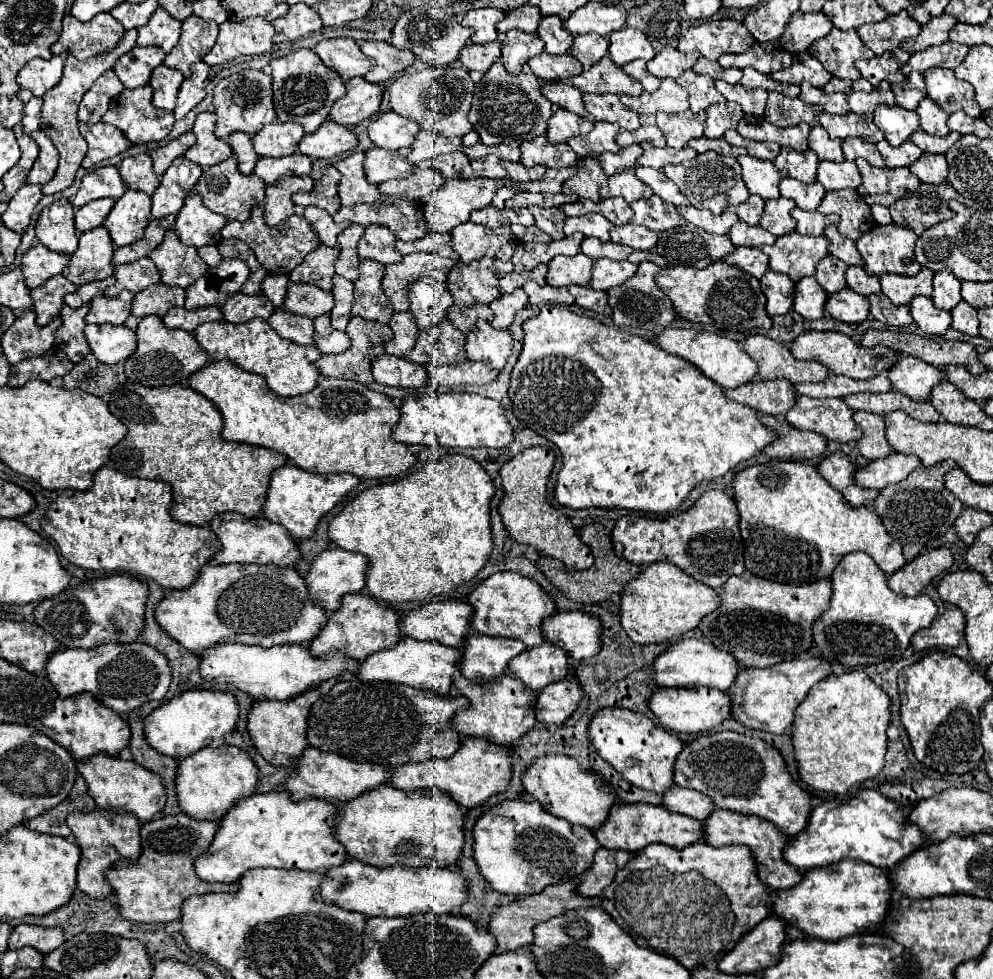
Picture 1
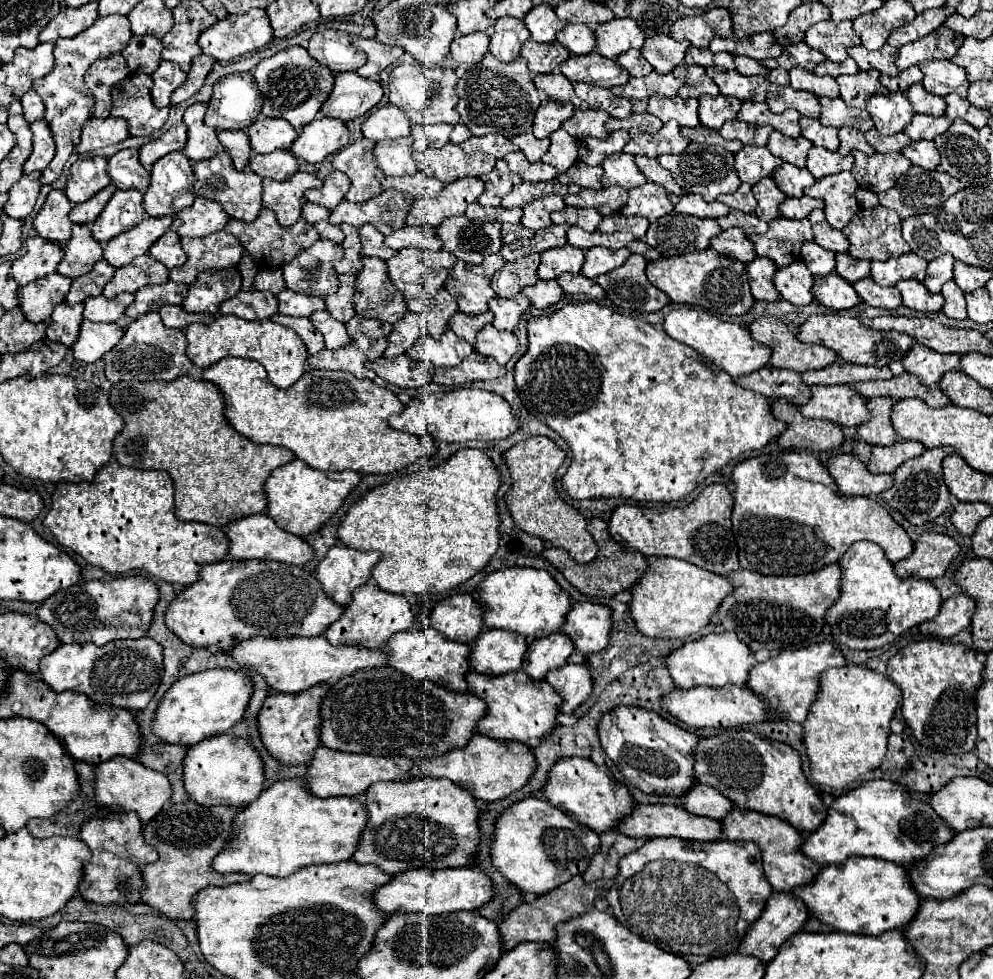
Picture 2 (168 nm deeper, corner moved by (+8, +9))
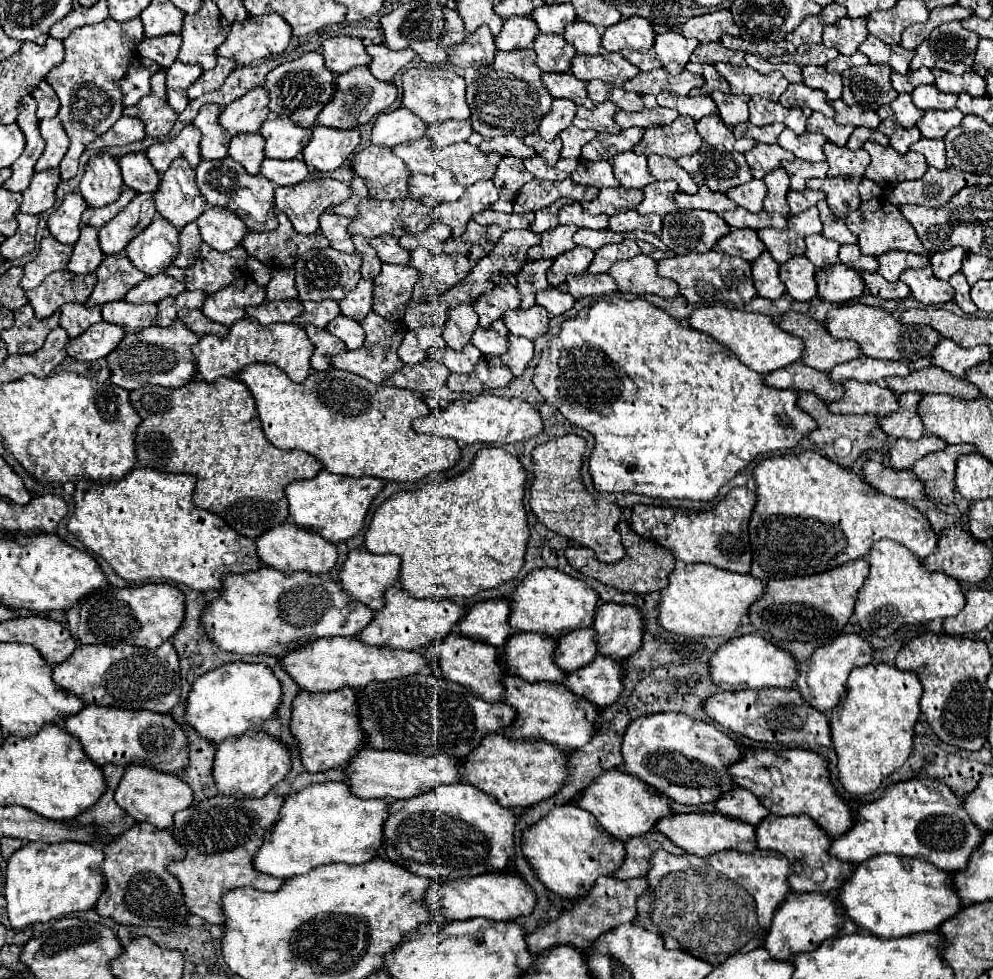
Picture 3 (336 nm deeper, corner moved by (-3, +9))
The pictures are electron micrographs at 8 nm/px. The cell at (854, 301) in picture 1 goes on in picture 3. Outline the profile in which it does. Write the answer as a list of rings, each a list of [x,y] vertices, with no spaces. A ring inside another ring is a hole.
[[[843,263],[817,269],[817,287],[819,287],[821,299],[837,305],[855,301],[865,291],[861,273],[857,273],[855,269],[849,269]]]

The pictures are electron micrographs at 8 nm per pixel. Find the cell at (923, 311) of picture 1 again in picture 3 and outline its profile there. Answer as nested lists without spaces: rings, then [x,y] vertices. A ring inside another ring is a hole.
[[[931,267],[919,269],[919,271],[907,269],[907,271],[901,273],[901,281],[903,281],[905,285],[909,285],[911,295],[913,295],[917,301],[925,303],[925,305],[941,305],[941,303],[951,301],[953,295],[955,295],[955,289],[951,289],[949,283],[939,281],[939,279],[933,275]]]

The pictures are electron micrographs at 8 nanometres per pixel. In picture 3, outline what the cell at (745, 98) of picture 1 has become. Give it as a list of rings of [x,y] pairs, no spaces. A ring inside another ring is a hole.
[[[717,63],[715,69],[723,79],[727,79],[733,95],[749,95],[749,97],[759,95],[769,101],[779,101],[781,93],[789,85],[779,71],[761,75],[751,67],[737,67],[729,63]]]

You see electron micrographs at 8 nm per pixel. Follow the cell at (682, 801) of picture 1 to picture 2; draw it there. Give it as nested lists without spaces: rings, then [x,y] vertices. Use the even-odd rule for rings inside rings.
[[[696,785],[684,795],[682,807],[694,815],[704,815],[722,821],[734,809],[734,803],[710,785]]]

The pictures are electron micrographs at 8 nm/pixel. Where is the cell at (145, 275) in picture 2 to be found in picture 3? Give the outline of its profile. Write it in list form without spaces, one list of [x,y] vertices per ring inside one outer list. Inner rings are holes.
[[[165,271],[145,277],[139,285],[129,289],[125,301],[127,303],[157,303],[167,295],[179,295],[185,291],[185,285],[173,277],[169,277]]]

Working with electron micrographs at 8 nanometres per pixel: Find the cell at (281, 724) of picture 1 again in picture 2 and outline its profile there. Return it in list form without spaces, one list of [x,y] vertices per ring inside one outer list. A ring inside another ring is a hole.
[[[324,683],[296,695],[274,693],[264,701],[258,715],[258,729],[264,747],[276,761],[286,765],[308,765],[312,761],[316,747],[320,747],[320,705],[326,693],[328,685]]]

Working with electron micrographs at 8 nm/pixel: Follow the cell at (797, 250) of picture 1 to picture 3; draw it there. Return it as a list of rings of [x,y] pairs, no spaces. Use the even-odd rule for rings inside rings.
[[[811,207],[799,215],[789,215],[789,223],[785,229],[761,229],[759,239],[765,243],[773,259],[783,265],[789,261],[789,257],[805,255],[805,237],[821,231],[823,225],[819,219],[819,211],[817,207]]]

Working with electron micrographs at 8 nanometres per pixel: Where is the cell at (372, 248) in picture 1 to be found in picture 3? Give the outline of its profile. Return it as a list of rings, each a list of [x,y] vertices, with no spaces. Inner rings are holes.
[[[393,235],[373,237],[371,245],[375,247],[375,251],[383,263],[397,263],[397,265],[409,263],[409,251],[399,247],[399,241]]]

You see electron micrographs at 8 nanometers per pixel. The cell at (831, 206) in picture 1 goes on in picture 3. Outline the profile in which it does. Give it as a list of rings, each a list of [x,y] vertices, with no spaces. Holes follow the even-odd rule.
[[[825,177],[825,179],[811,179],[811,189],[825,191],[833,215],[845,219],[847,213],[859,209],[861,205],[861,197],[857,191],[859,183],[861,177]]]

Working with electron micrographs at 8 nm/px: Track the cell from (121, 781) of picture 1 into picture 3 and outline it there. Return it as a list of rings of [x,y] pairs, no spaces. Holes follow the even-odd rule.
[[[127,765],[125,773],[121,777],[121,783],[115,791],[115,801],[135,821],[139,821],[139,823],[147,821],[147,823],[155,825],[157,829],[169,829],[173,825],[173,815],[191,805],[193,791],[175,773],[165,775],[165,773],[159,773],[145,765]]]

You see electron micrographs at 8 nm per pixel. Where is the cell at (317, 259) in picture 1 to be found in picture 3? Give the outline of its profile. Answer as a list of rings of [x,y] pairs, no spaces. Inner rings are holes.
[[[333,247],[309,249],[295,263],[295,275],[297,275],[295,285],[297,285],[297,291],[299,291],[299,299],[303,299],[303,301],[323,301],[323,299],[339,301],[351,289],[355,289],[355,285],[359,283],[359,279],[361,279],[359,267],[361,267],[359,253],[347,255],[347,253],[335,251]]]

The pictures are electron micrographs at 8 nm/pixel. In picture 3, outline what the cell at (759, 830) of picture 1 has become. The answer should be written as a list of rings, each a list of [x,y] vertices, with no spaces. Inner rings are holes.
[[[769,815],[767,819],[763,819],[757,827],[755,827],[755,835],[757,835],[757,847],[759,849],[773,849],[783,853],[791,863],[801,865],[801,873],[791,873],[789,875],[789,885],[793,891],[803,891],[803,893],[811,893],[811,891],[835,891],[839,889],[853,871],[851,863],[839,861],[835,857],[829,855],[829,845],[831,845],[831,837],[807,815],[797,815],[797,817],[777,817],[777,815]],[[811,829],[817,829],[811,831]],[[817,867],[823,867],[827,871],[827,879],[825,883],[815,885],[811,881],[811,871]]]

